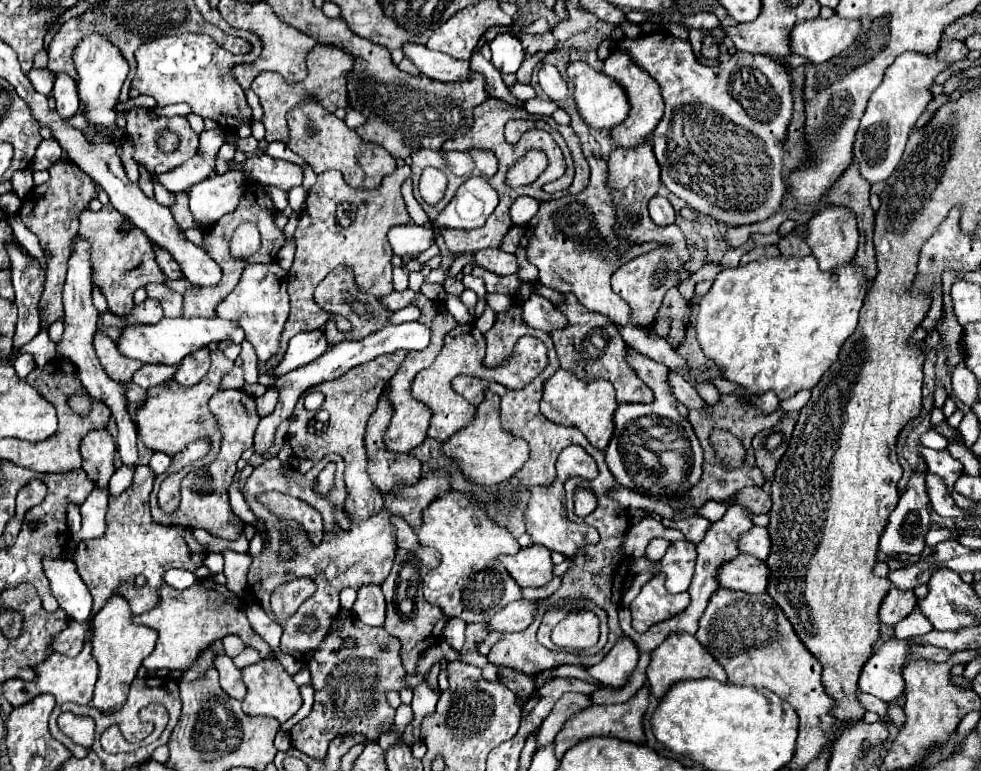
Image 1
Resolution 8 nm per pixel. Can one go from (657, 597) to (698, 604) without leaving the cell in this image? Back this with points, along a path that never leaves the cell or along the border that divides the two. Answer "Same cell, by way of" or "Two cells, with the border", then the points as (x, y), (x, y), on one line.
Two cells, with the border (640, 633), (646, 633), (650, 627), (666, 621), (666, 619), (674, 617), (678, 613), (682, 613), (686, 607), (690, 606), (691, 599), (688, 592)

